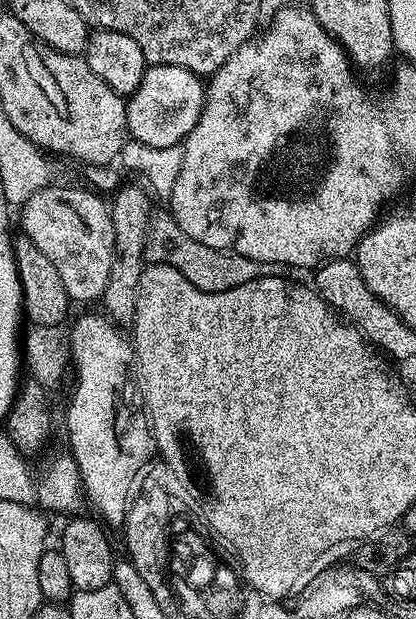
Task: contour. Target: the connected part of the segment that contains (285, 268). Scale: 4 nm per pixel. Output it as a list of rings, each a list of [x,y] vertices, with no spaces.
[[[155,211],[148,225],[147,240],[144,245],[144,259],[149,265],[166,263],[180,271],[190,284],[199,291],[224,292],[238,284],[248,283],[258,278],[287,278],[294,272],[288,264],[273,261],[256,261],[233,250],[210,248],[209,245],[194,241],[192,237],[182,232],[169,211]]]

